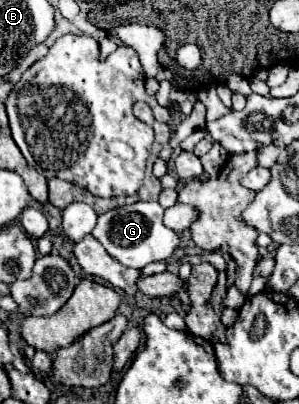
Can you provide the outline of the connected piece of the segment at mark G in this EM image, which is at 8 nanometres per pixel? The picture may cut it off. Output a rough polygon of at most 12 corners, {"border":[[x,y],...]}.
{"border":[[160,203],[98,215],[92,237],[122,265],[166,261],[180,243]]}

